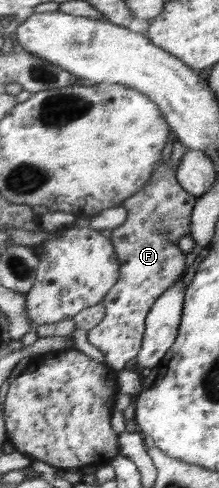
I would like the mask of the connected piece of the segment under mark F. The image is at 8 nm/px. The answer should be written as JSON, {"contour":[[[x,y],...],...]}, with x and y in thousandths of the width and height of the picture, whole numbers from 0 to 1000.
{"contour":[[[817,289],[790,299],[785,320],[689,359],[671,383],[557,416],[580,432],[575,453],[516,469],[498,486],[525,496],[543,520],[548,572],[461,619],[479,648],[402,678],[402,703],[457,715],[484,744],[534,758],[562,758],[594,736],[635,727],[667,684],[667,641],[813,578],[822,559],[845,559],[845,518],[813,510],[804,490],[872,469],[858,461],[877,461],[868,436],[886,436],[895,404],[836,387],[808,363],[817,334],[863,305]]]}

